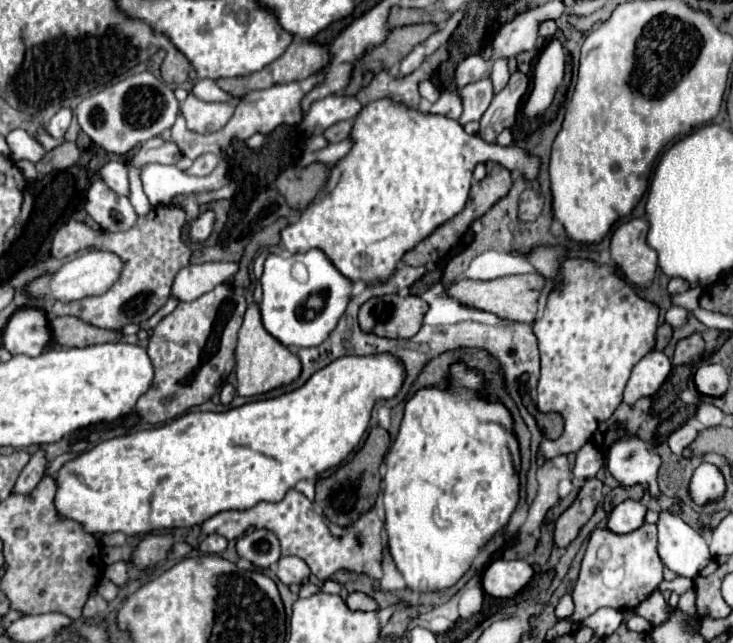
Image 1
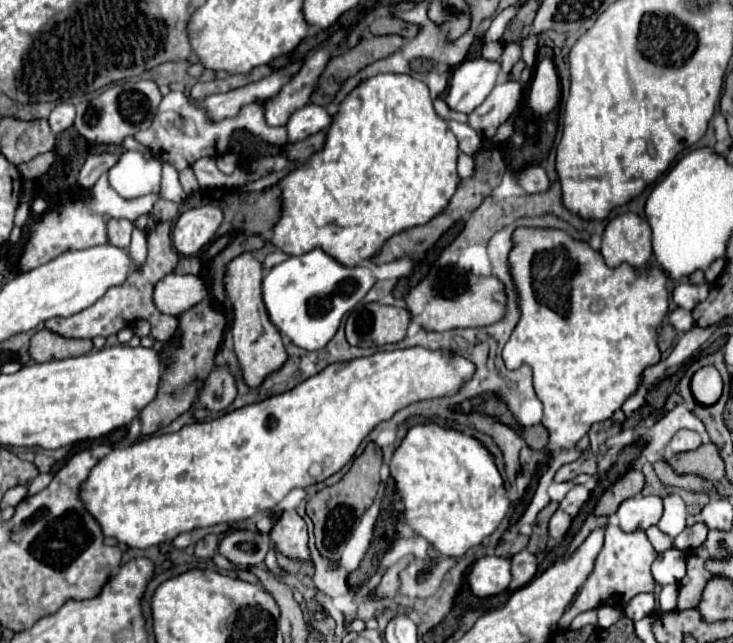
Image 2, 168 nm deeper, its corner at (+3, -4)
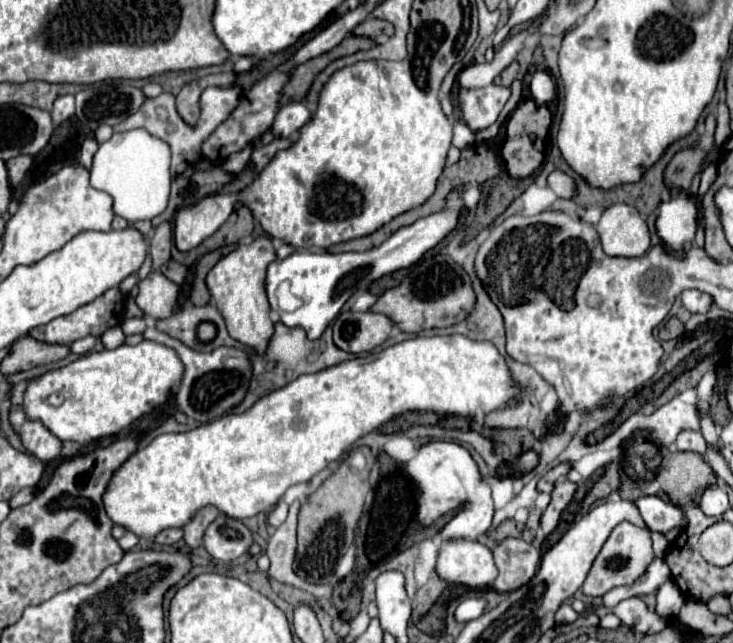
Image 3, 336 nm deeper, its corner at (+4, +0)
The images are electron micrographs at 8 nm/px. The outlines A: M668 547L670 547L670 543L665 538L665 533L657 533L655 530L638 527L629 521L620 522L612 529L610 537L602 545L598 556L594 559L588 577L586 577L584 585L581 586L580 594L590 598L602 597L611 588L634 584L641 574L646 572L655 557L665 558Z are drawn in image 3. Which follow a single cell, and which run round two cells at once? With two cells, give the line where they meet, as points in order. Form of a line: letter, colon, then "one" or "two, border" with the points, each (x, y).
A: two, border (647, 529), (646, 531), (655, 556)

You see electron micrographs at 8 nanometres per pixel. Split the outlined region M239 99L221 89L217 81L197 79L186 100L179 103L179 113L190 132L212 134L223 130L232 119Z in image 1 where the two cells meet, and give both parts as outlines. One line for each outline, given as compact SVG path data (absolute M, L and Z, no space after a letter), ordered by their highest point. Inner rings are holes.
M197 79L191 87L191 94L203 102L230 102L233 94L221 89L217 81L210 79Z
M189 92L186 100L179 103L179 113L184 117L190 132L212 134L223 130L232 119L239 99L232 97L230 102L203 102Z

